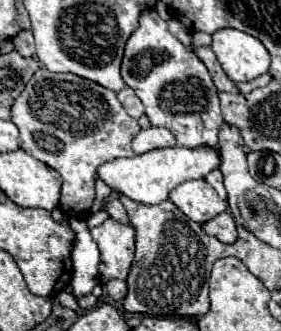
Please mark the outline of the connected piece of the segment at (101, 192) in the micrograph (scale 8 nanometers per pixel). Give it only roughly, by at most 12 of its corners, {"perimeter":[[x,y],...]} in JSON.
{"perimeter":[[96,181],[96,201],[92,213],[102,207],[102,201],[110,195],[110,187]]}

